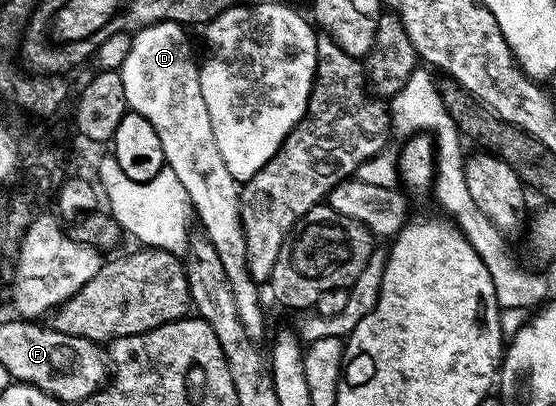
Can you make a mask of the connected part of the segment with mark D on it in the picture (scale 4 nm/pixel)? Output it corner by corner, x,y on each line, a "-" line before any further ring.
158,21
146,25
131,37
129,53
118,69
122,78
122,90
126,90
126,102
131,111
142,114
150,126
158,133
158,142
162,142
162,154
167,168
178,174
178,182
186,190
192,203
192,210
199,227
214,242
214,250
218,250
218,258
222,258
222,266
226,266
226,274
234,290
234,302
238,302
238,318
242,318
242,326
246,326
246,334
260,338
264,332
264,312
260,309
260,292
257,281
248,275
246,262
246,238
240,225
240,190
241,185
226,170
226,162
222,162
222,154
218,150
218,142
214,142
214,130
210,126
210,114
206,110
206,98
202,98
200,70
197,57
192,57
192,44
188,41
185,25
174,21

